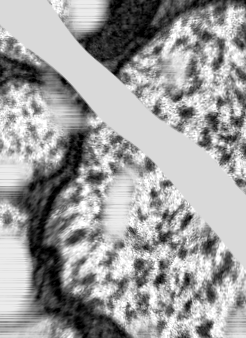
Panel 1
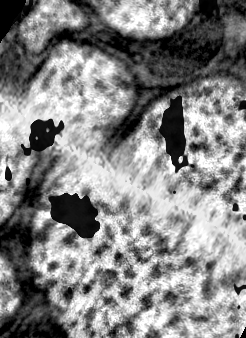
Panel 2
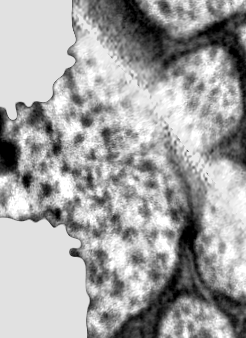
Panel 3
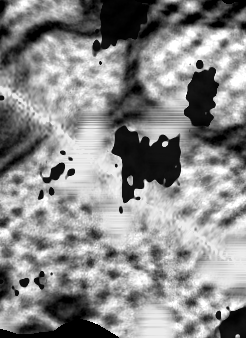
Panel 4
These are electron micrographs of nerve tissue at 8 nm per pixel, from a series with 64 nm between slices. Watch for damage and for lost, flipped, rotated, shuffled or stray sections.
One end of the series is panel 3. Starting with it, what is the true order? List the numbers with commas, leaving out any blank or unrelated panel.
3, 1, 4, 2

